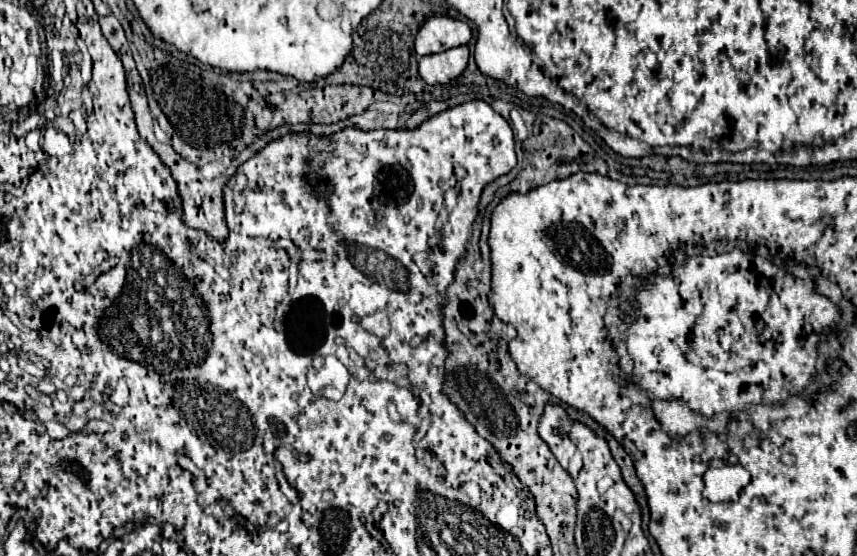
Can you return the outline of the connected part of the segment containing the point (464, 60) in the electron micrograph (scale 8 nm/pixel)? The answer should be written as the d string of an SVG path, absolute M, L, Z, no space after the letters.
M456 46L438 54L428 54L418 60L420 76L428 84L446 84L456 78L468 64L468 46Z

